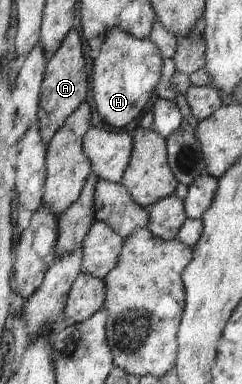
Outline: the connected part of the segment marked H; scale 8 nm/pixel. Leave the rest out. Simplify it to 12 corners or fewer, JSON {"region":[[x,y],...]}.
{"region":[[119,27],[94,54],[92,99],[124,129],[144,113],[163,58]]}

